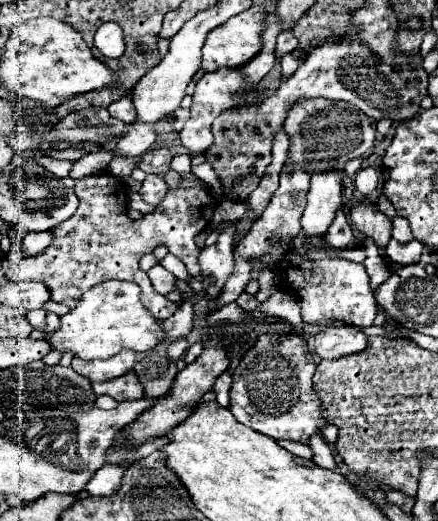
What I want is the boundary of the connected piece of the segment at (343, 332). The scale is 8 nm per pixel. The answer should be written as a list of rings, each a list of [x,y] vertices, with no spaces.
[[[328,325],[314,337],[314,353],[322,359],[360,353],[364,347],[368,347],[368,337],[354,325]]]

